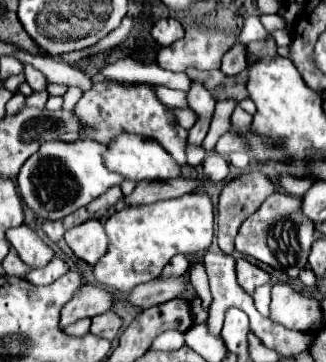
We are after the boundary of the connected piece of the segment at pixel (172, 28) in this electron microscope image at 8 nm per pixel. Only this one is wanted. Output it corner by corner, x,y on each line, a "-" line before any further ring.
165,17
165,19
157,19
155,25
151,27
151,35
153,39
165,47
165,45
171,45
175,43
177,39
183,37
183,25
175,19
175,17

